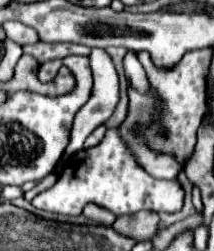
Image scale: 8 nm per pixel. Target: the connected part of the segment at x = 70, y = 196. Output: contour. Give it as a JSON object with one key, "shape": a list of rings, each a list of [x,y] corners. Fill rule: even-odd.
{"shape":[[[116,127],[106,131],[105,139],[97,147],[73,155],[73,163],[65,163],[65,171],[61,171],[57,183],[47,191],[39,193],[31,201],[31,205],[49,213],[79,215],[87,203],[97,203],[99,207],[111,211],[115,217],[121,217],[139,211],[177,213],[183,209],[183,199],[185,189],[179,181],[153,179],[141,165],[137,165],[131,147]]]}

